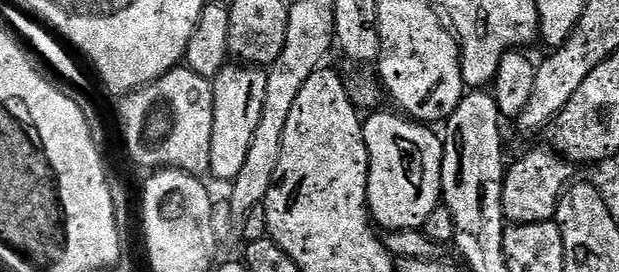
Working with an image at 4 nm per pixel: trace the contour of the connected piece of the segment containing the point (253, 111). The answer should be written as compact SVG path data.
M241 62L231 63L218 71L213 77L212 110L212 158L210 176L213 179L233 182L248 158L248 149L252 147L252 137L256 135L256 126L260 123L260 114L264 110L264 90L268 90L266 72L258 66L247 66Z

